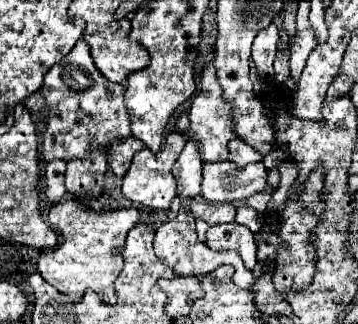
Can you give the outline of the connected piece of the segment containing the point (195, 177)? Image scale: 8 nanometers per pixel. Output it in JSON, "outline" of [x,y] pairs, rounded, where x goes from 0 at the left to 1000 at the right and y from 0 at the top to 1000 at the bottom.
{"outline":[[[522,438],[517,463],[483,506],[483,537],[494,549],[494,586],[506,617],[539,617],[561,599],[561,488],[550,438]]]}

